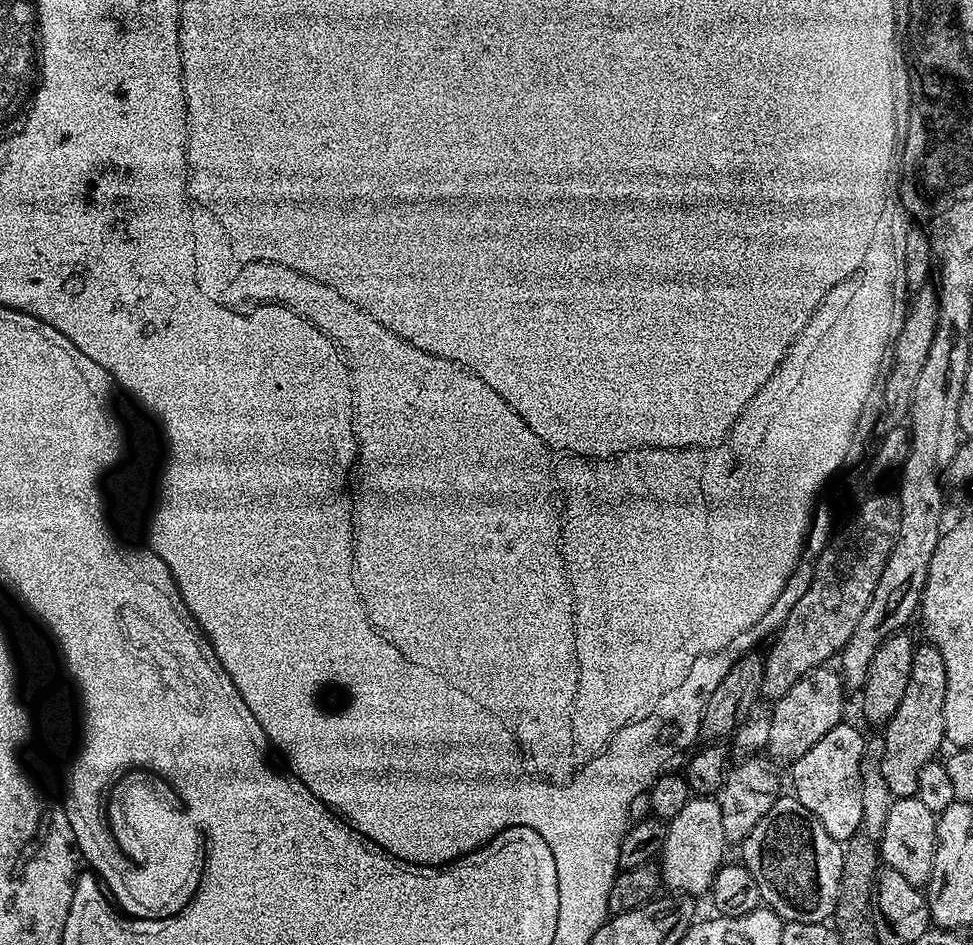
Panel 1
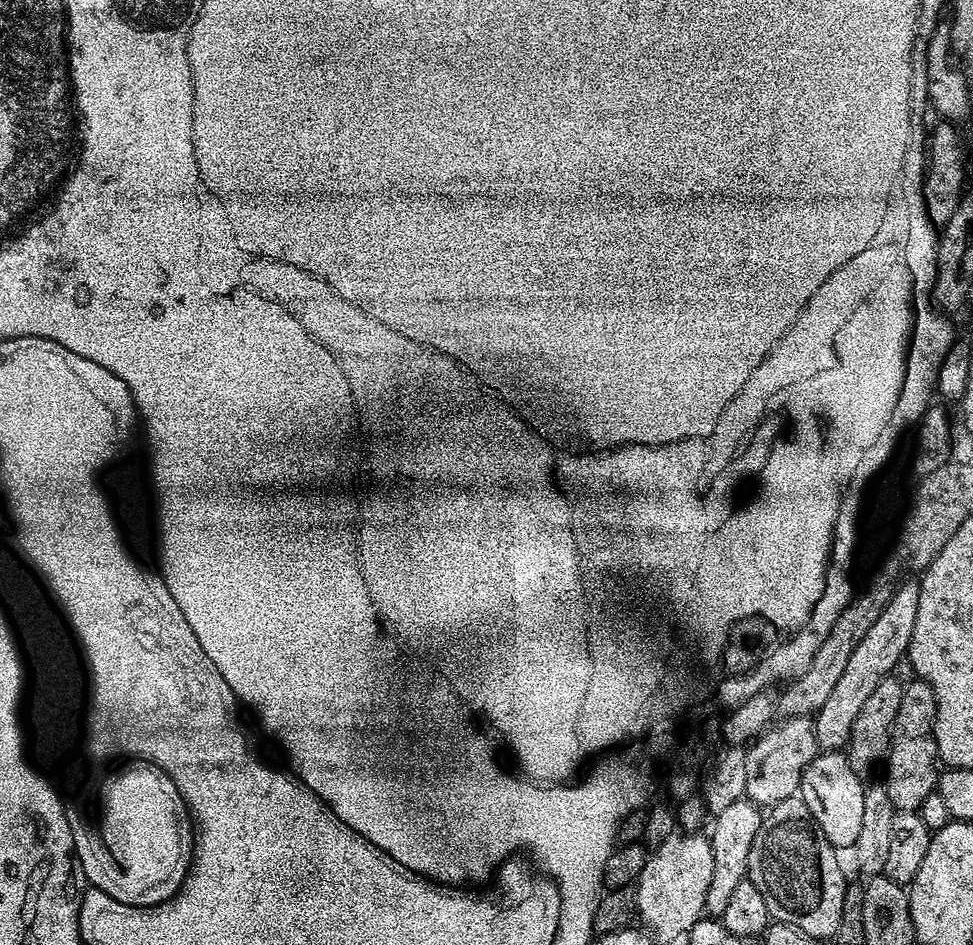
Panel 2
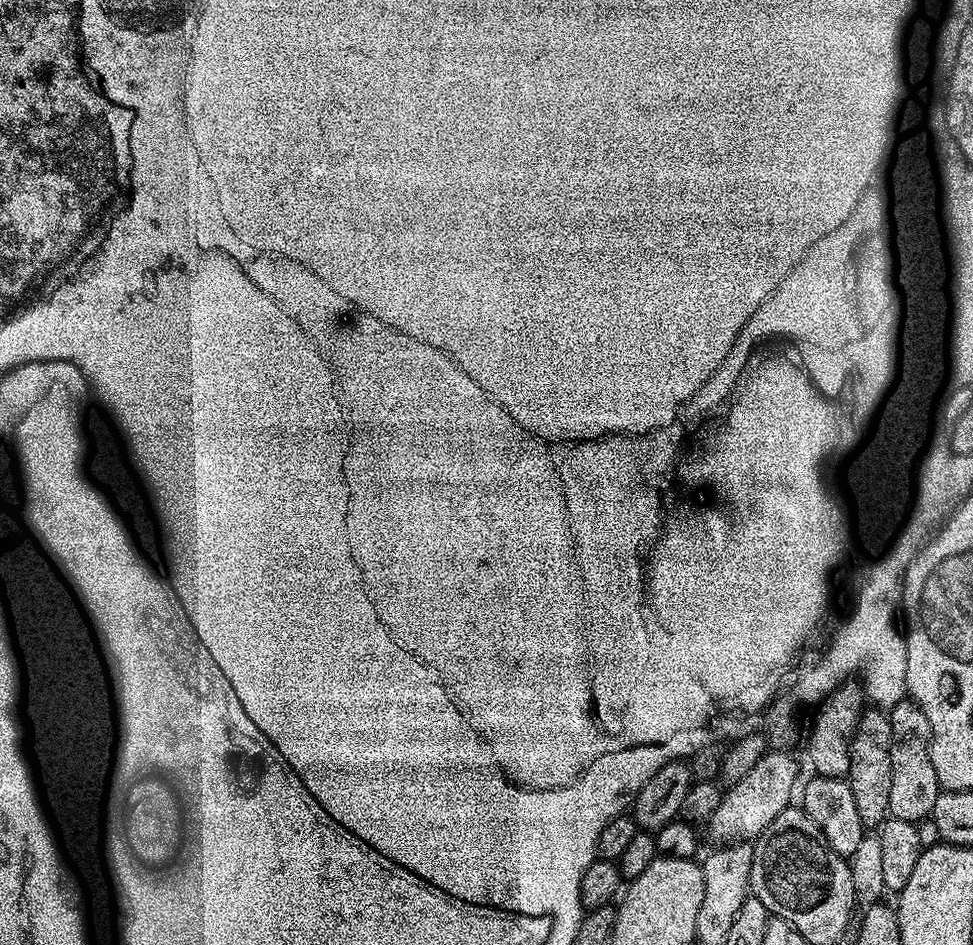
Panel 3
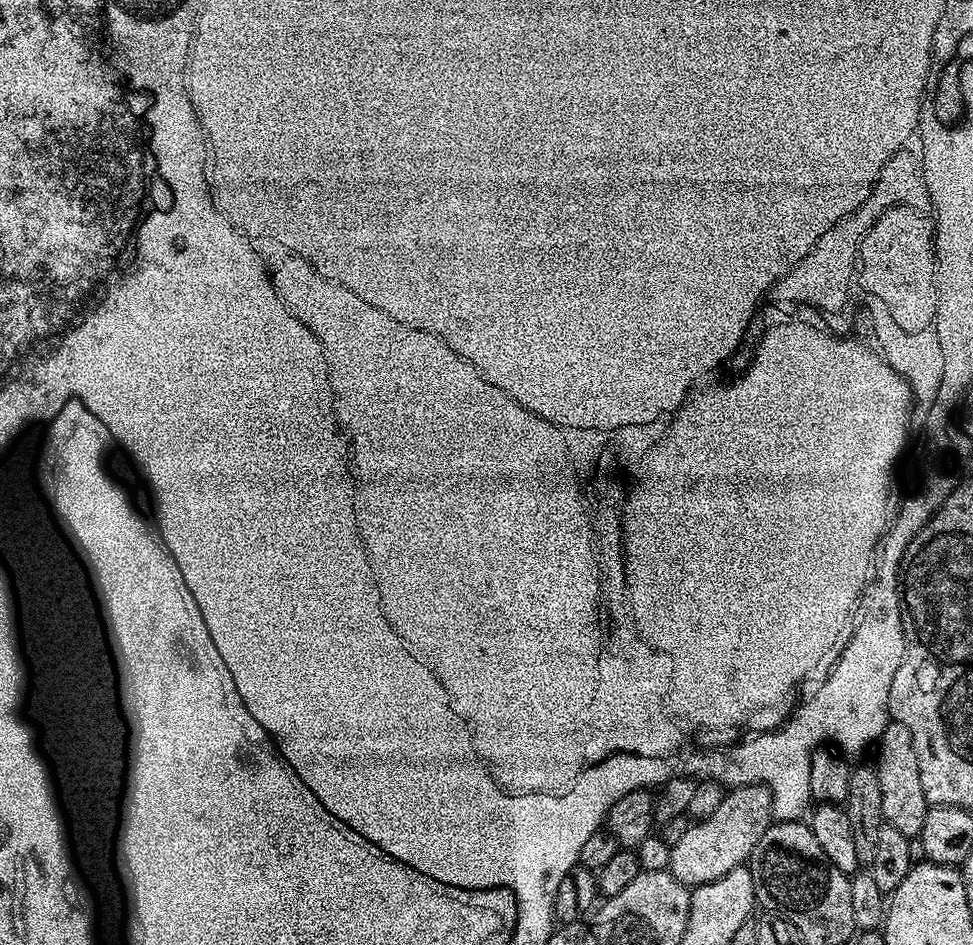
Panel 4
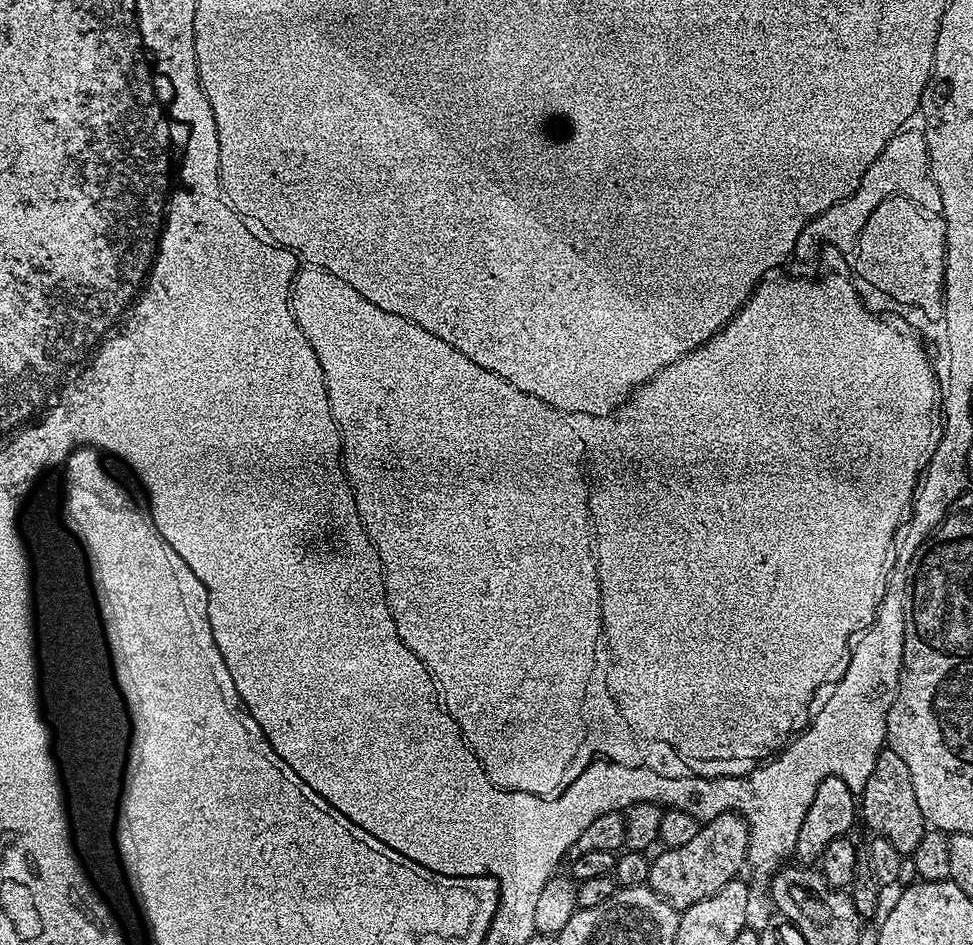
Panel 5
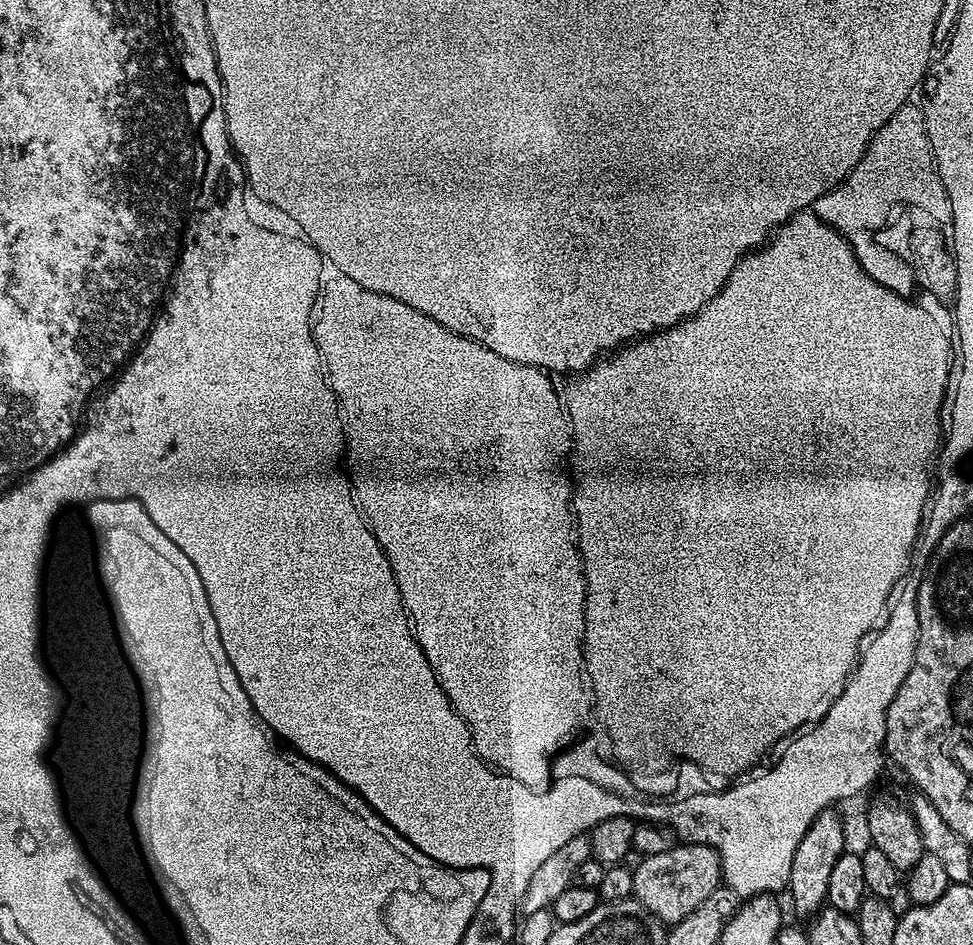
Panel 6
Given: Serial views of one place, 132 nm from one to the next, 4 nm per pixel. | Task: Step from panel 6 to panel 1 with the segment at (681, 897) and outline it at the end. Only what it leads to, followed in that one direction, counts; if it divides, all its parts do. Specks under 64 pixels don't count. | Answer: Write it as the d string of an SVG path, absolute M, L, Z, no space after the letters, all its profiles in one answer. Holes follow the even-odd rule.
M825 666L806 674L782 699L772 704L773 721L770 725L770 738L766 752L773 761L797 760L802 754L806 754L806 750L810 750L810 746L814 746L814 742L818 742L818 738L830 734L830 730L834 730L834 726L838 726L845 719L844 682L839 671L832 669L831 672L830 669L831 667Z

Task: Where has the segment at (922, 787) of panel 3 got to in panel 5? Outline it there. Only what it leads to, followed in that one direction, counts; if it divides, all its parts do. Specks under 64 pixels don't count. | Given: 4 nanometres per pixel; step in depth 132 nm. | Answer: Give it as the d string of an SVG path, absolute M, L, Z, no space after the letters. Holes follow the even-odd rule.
M885 747L878 754L874 771L870 773L864 791L859 793L858 812L868 823L869 833L886 838L886 842L902 854L915 852L918 842L922 842L926 821L922 810L918 810L918 797L914 794L914 782L910 782L910 769L892 748Z

